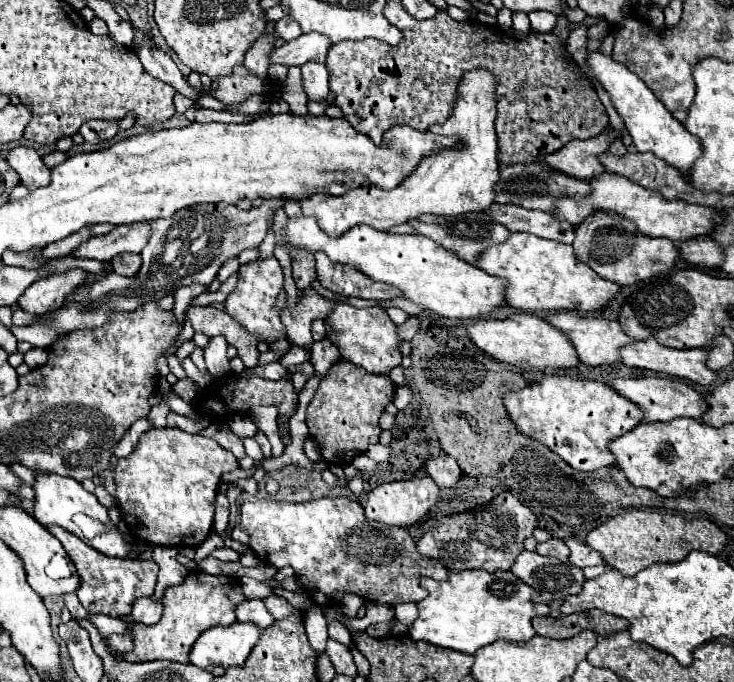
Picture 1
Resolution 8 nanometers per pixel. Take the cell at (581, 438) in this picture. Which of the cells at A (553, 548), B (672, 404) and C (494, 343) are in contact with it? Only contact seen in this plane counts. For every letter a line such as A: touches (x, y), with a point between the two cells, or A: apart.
A: apart
B: touches (629, 400)
C: touches (555, 371)

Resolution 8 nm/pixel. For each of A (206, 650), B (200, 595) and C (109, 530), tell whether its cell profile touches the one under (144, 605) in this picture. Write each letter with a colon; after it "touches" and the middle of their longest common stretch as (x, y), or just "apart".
A: apart
B: touches (143, 623)
C: apart

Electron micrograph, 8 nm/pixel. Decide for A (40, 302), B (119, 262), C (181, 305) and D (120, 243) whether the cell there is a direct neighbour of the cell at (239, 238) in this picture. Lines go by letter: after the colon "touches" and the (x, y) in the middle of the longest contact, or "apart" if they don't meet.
A: touches (54, 310)
B: touches (134, 274)
C: touches (189, 285)
D: touches (149, 237)

